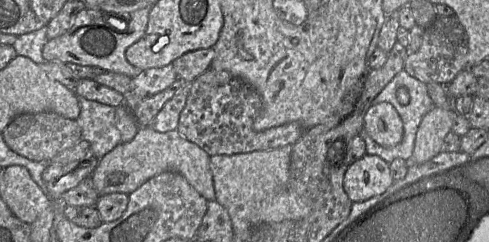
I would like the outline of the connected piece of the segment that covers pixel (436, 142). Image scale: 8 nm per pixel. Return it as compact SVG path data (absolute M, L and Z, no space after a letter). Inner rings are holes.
M434 106L421 120L415 139L412 161L422 164L443 151L443 142L451 131L455 111Z

